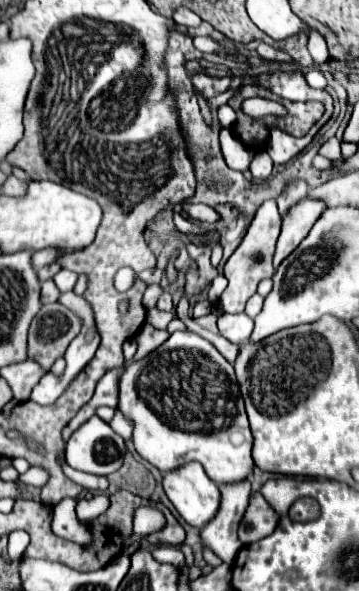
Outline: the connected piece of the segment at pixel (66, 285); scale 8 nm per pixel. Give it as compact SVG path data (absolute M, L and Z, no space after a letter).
M62 268L62 270L54 276L54 282L56 282L56 286L58 286L60 292L72 290L74 284L76 284L76 280L78 280L78 274L72 272L72 270L66 270L66 268Z

